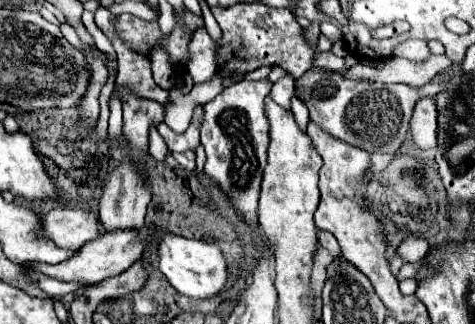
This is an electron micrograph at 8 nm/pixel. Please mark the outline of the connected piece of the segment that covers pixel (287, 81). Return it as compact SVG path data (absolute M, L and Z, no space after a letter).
M286 75L284 79L280 79L278 83L274 83L272 91L270 91L270 97L280 105L280 107L286 107L290 111L290 99L294 95L294 77L292 75Z

